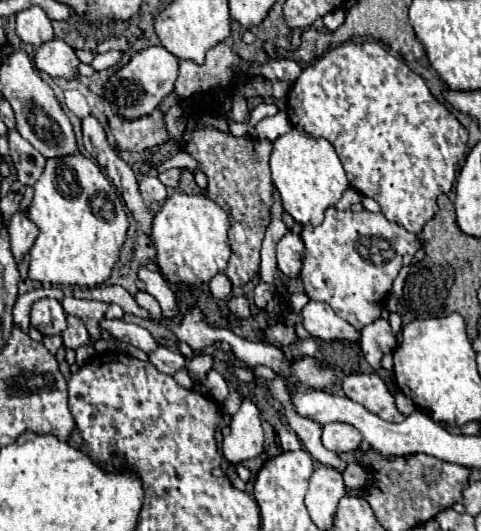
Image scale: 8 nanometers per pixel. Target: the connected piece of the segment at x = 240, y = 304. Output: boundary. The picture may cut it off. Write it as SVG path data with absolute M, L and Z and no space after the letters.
M235 296L229 300L229 310L231 314L239 316L239 318L247 318L249 316L249 300L245 296Z

